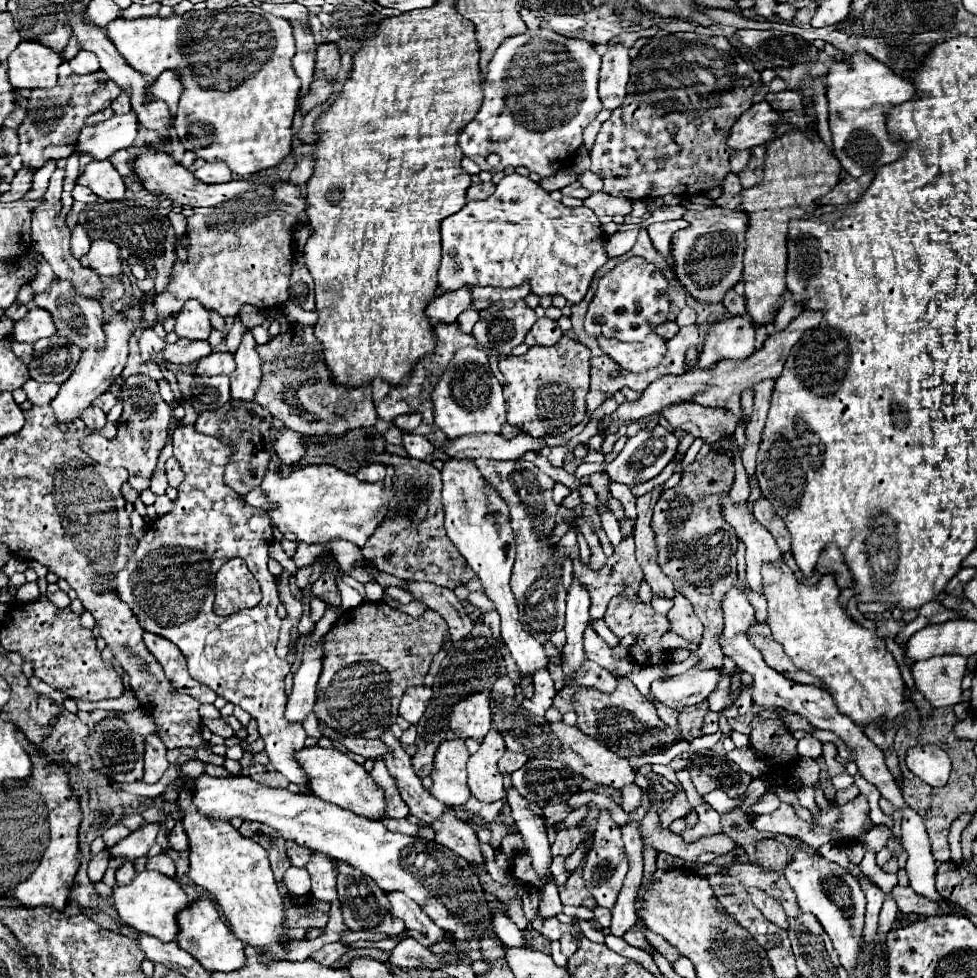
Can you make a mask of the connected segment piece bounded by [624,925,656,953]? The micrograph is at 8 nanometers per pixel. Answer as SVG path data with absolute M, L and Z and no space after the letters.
M638 925L630 927L630 929L624 933L624 941L626 941L628 945L632 945L632 947L638 947L638 949L646 951L646 953L656 953L656 949L648 943L646 935L642 933L642 929L640 929Z

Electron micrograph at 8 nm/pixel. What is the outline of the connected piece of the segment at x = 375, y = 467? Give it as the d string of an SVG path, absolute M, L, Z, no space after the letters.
M372 463L372 465L366 465L366 467L360 467L356 477L360 481L368 481L368 483L376 483L376 481L384 481L386 477L386 467L380 465L380 463Z

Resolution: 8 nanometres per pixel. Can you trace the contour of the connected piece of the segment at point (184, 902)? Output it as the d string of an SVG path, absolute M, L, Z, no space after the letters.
M142 871L138 873L128 885L122 885L122 883L116 883L112 887L112 903L118 911L118 917L122 919L122 923L146 933L146 935L152 935L152 937L158 937L160 941L174 941L176 935L178 935L178 923L176 923L176 913L184 907L188 907L188 895L182 891L182 887L158 873L158 871Z

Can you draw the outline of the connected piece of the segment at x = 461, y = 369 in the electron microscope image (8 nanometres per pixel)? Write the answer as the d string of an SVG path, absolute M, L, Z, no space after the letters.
M462 347L456 351L454 359L448 363L432 391L432 403L434 421L448 435L448 439L458 439L468 433L500 433L500 427L506 423L506 401L502 395L502 385L490 371L488 355L478 347Z

